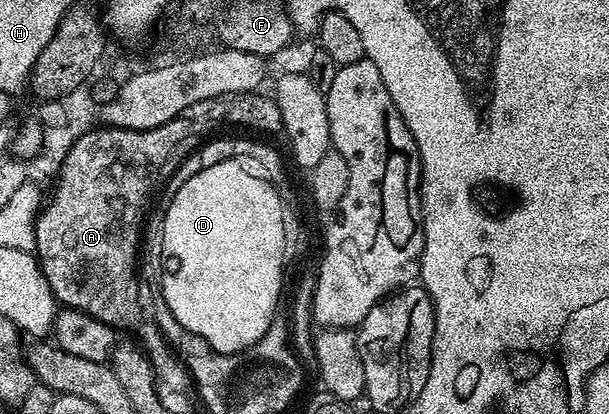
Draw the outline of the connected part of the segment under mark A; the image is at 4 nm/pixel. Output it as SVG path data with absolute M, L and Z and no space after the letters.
M184 115L177 116L176 119L166 122L162 126L154 126L150 130L130 130L129 128L109 128L107 126L93 126L88 131L81 134L73 145L70 146L69 152L62 162L59 173L55 177L56 189L52 192L52 197L47 197L46 203L40 209L40 215L36 217L36 251L34 253L39 261L42 274L46 276L47 282L50 284L50 290L56 296L57 301L61 305L77 308L80 312L88 312L94 318L98 318L98 322L109 324L114 329L133 332L135 339L142 345L148 361L151 363L156 360L156 364L152 367L159 376L164 376L164 380L168 380L168 384L172 384L172 380L176 380L176 388L192 387L193 382L191 376L188 375L187 368L184 367L179 356L172 351L171 344L165 340L160 332L160 327L156 325L155 319L151 315L144 313L144 304L140 301L140 284L136 281L136 251L142 248L142 225L146 220L146 213L149 211L150 205L153 203L148 198L148 184L152 184L152 180L156 180L156 176L165 176L168 180L170 174L174 174L174 170L178 170L178 166L182 166L184 159L196 151L201 144L209 139L210 133L209 121L207 120L191 120Z

